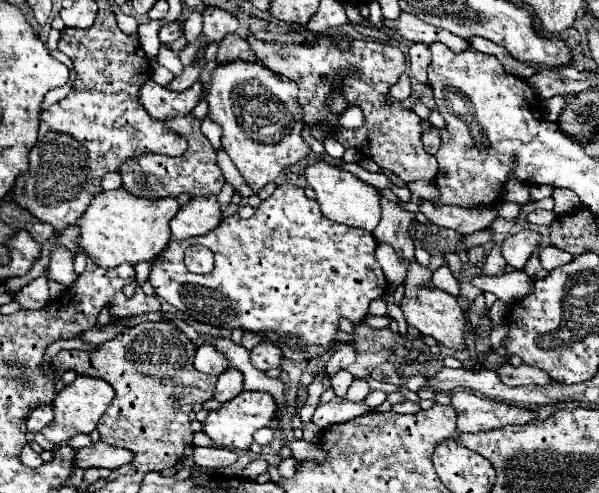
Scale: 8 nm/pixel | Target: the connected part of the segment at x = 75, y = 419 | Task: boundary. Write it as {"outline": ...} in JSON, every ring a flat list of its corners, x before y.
{"outline":[[79,375,71,385,65,385,59,391,59,395,55,397,55,401,53,401,55,417,41,433,53,443,63,443,63,441,75,437,77,433,91,433,97,427,105,409,111,405,113,397,115,397,115,391,107,381]]}

